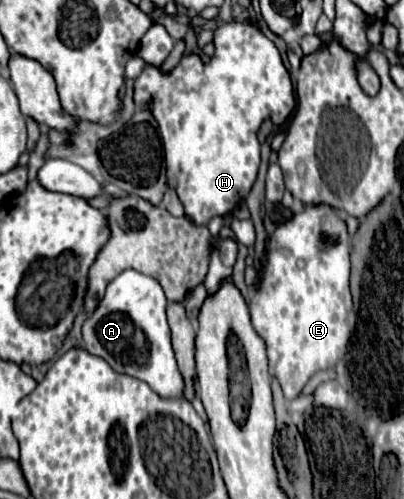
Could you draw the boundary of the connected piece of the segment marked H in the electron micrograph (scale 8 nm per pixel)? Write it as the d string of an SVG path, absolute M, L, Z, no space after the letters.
M239 21L217 25L213 29L213 45L215 53L207 65L205 87L203 87L205 65L197 61L197 55L183 55L181 63L171 73L161 73L159 69L147 65L143 73L135 79L135 103L141 105L147 103L149 99L153 101L153 115L159 121L163 135L167 181L169 185L175 187L183 203L185 219L193 221L193 225L207 225L217 215L225 217L239 203L245 201L261 163L259 141L257 141L257 131L261 123L265 119L271 119L275 125L285 125L295 105L293 83L281 61L281 55L275 43L269 41L257 27Z

